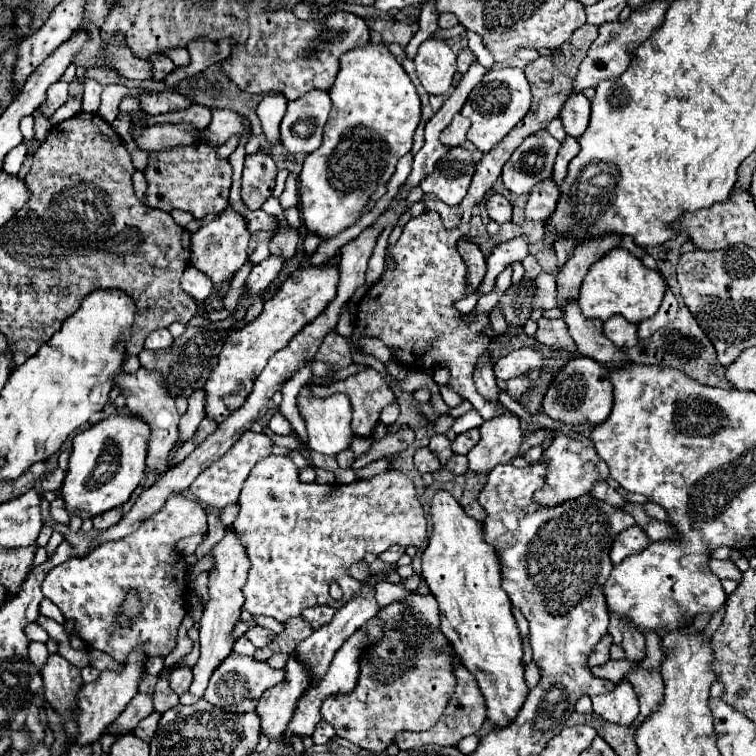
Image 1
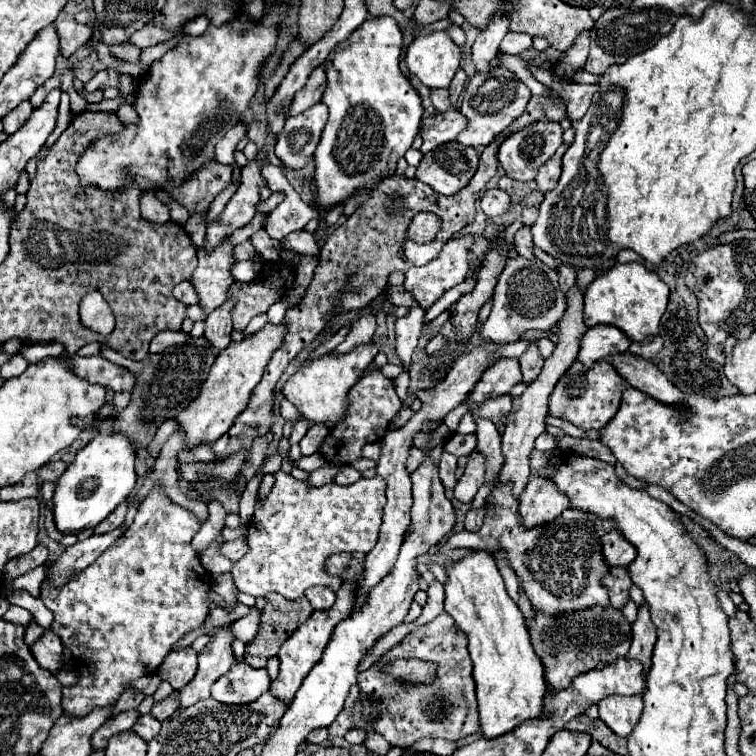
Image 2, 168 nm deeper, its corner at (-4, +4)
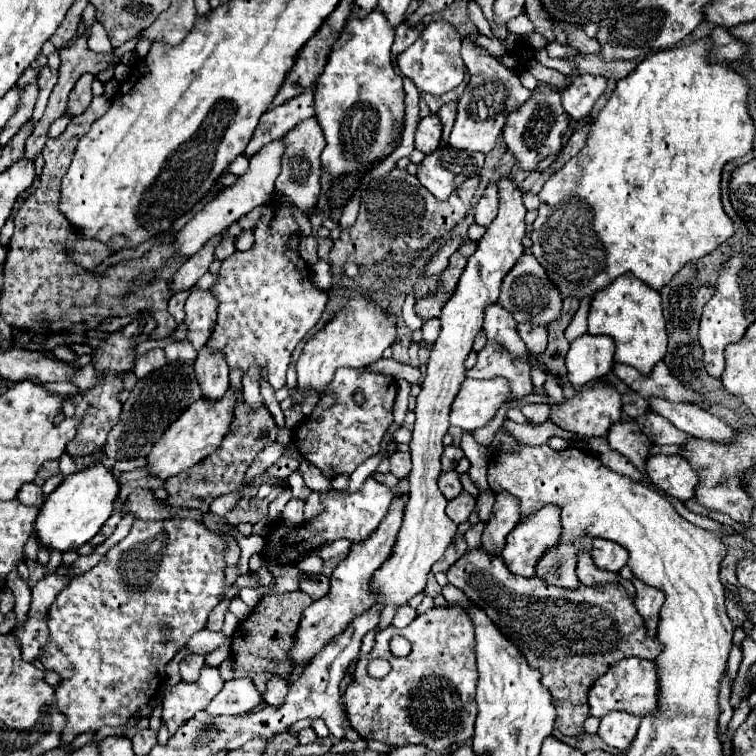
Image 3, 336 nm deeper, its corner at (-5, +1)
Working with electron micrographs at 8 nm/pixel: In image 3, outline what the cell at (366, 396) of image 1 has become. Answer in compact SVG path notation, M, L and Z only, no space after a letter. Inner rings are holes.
M341 368L336 371L333 381L322 394L334 394L334 404L322 412L318 418L304 418L296 428L292 428L292 442L300 454L312 462L324 478L334 478L338 474L352 474L364 460L378 454L382 448L382 438L388 426L394 422L392 406L396 400L398 382L392 376L384 376L368 370ZM362 392L366 402L358 406L354 394Z

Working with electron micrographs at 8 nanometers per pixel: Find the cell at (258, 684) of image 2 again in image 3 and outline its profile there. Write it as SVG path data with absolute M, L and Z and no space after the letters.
M240 678L226 682L206 706L206 712L212 716L240 716L258 704L260 694L256 686L250 682L250 678Z

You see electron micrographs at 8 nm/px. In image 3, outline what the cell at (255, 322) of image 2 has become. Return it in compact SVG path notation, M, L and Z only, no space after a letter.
M252 366L252 368L248 370L248 374L244 374L242 380L246 380L246 382L242 382L242 384L244 384L244 402L248 402L248 406L254 408L254 410L260 408L260 406L264 404L264 398L262 398L262 394L260 394L258 368Z

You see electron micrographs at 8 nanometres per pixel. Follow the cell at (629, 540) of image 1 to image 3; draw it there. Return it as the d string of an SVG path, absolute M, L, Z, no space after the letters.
M594 538L592 540L592 560L600 570L618 572L628 562L628 554L626 554L626 548L618 546L616 542Z

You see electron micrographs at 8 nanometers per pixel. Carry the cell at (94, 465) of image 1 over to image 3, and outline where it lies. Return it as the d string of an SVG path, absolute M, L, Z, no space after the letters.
M96 464L66 476L64 482L50 496L46 496L44 506L40 508L40 514L34 522L38 542L48 550L60 550L60 552L80 548L82 544L90 542L98 534L106 518L110 518L116 496L118 496L118 478L104 464Z

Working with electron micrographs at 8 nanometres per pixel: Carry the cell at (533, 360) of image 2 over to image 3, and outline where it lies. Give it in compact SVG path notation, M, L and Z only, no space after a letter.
M520 322L516 330L532 354L542 354L546 350L546 338L548 338L546 326L534 326L528 322Z

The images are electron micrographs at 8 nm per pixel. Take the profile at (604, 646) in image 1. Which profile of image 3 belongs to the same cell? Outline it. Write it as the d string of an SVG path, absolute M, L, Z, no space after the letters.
M482 548L466 552L456 564L446 572L450 584L460 588L470 602L482 608L488 618L498 626L498 630L520 650L530 668L540 670L542 684L550 690L552 702L556 706L558 718L556 728L566 736L580 736L584 732L584 720L590 716L588 706L588 690L592 684L606 674L618 660L628 656L638 656L646 660L654 660L660 652L658 636L648 636L644 618L638 614L634 606L634 596L626 592L620 584L604 584L604 586L580 586L576 590L566 590L558 586L548 586L542 578L520 578L510 574L500 556L486 554Z

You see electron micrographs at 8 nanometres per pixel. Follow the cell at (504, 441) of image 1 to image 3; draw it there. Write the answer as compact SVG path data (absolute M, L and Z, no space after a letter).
M462 492L458 498L454 498L452 502L448 502L446 506L446 516L456 522L456 524L462 524L468 520L468 516L472 514L474 510L474 498L468 494L468 492Z

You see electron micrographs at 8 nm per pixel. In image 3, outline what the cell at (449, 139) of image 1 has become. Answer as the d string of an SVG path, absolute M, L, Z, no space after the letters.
M432 114L428 118L422 118L418 122L418 128L416 128L416 134L414 134L416 150L420 150L424 154L434 152L440 144L440 136L442 136L442 124L436 118L436 114Z

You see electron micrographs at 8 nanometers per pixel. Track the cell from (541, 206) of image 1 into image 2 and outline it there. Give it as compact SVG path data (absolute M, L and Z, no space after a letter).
M561 145L557 149L557 153L553 155L553 159L549 159L549 163L545 163L545 165L539 167L535 183L537 183L537 191L541 195L545 195L545 193L553 191L553 187L557 187L557 181L559 181L559 175L561 175L561 157L567 151L567 147L569 145Z

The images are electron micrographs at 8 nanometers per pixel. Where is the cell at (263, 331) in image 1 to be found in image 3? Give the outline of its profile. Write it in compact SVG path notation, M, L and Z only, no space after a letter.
M232 390L226 392L226 398L222 398L222 402L214 402L214 406L210 406L210 402L194 402L164 434L162 438L152 446L150 454L146 456L146 468L150 472L150 476L158 478L158 480L168 480L172 476L178 476L180 472L192 468L194 464L198 464L200 460L204 460L208 454L212 454L222 438L226 436L226 430L230 428L230 416L234 410L236 398L232 394Z

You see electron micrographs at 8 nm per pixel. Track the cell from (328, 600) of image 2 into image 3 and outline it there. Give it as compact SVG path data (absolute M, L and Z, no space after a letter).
M308 574L308 578L300 580L300 590L310 594L312 600L318 600L326 594L326 590L330 590L330 582L324 574Z

